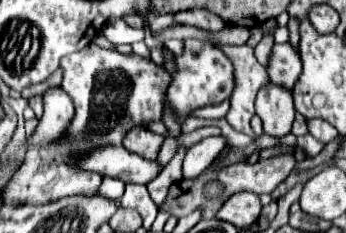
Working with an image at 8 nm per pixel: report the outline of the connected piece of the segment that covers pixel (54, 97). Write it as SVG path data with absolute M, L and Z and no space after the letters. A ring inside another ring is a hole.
M62 87L48 89L42 95L42 99L44 99L44 115L38 123L36 133L32 135L32 141L28 139L28 143L32 143L32 145L42 145L42 143L62 137L66 123L70 123L70 119L74 115L72 99L70 99L70 95L66 95L66 91Z

